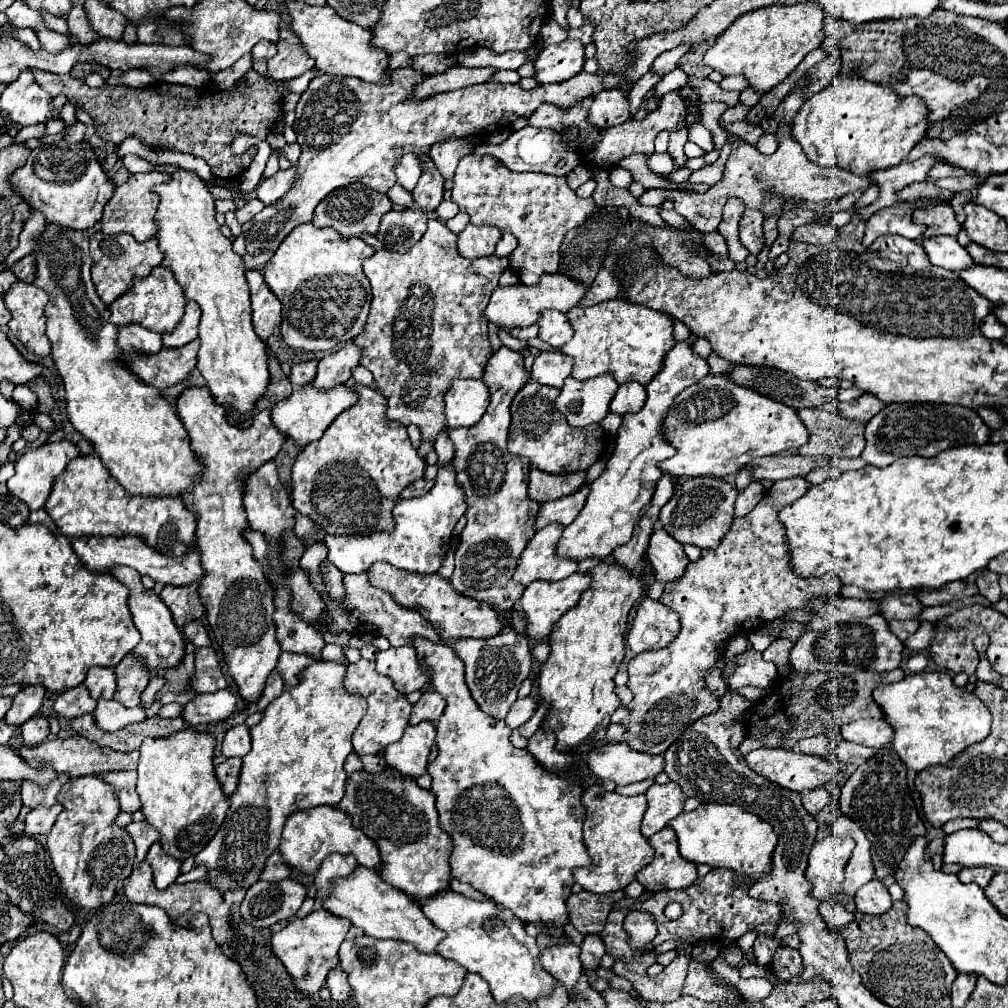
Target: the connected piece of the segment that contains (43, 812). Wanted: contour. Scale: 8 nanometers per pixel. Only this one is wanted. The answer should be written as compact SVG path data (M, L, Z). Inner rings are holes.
M55 803L49 809L45 809L45 807L31 809L29 815L27 815L27 819L25 819L25 835L29 835L29 837L47 835L61 811L63 811L63 807L59 803Z

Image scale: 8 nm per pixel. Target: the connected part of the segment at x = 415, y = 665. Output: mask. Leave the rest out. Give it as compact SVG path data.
M389 647L387 651L379 651L377 673L393 679L397 691L411 693L421 691L429 685L429 667L423 667L417 661L417 653L413 647Z

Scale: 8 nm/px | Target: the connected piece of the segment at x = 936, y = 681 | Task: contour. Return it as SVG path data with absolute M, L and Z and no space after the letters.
M945 671L905 675L899 683L877 687L873 699L885 711L885 721L895 729L893 747L897 755L917 773L931 765L947 765L963 749L989 735L989 709L975 693L953 685L951 675Z

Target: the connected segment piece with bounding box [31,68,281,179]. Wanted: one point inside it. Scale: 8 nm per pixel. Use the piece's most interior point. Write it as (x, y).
(165, 117)

